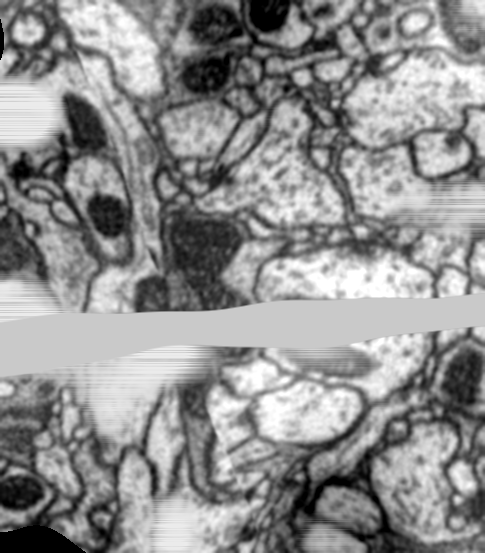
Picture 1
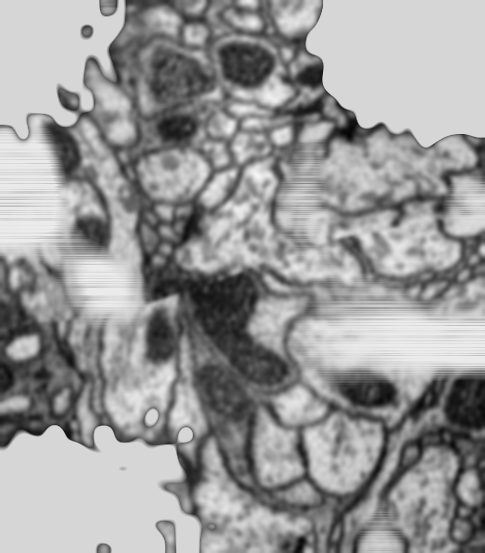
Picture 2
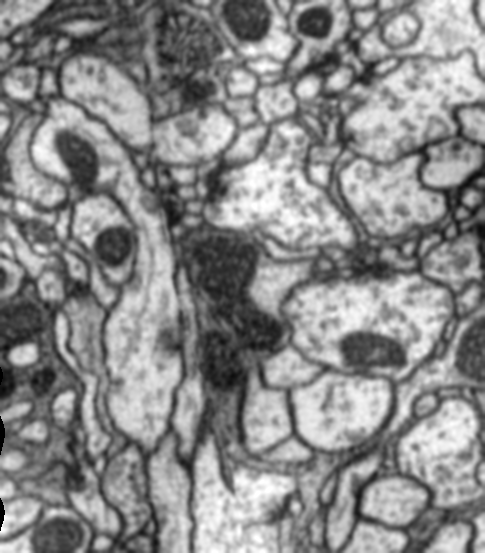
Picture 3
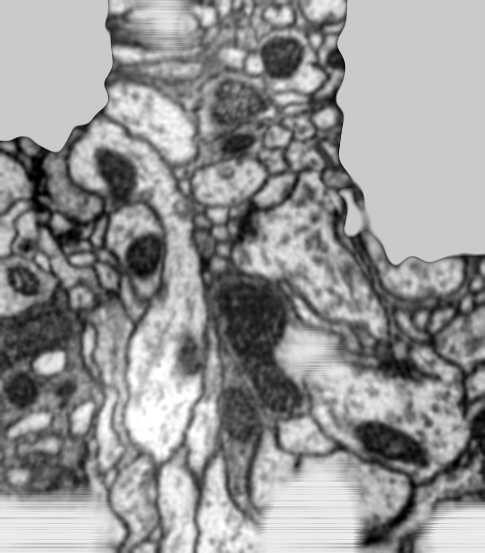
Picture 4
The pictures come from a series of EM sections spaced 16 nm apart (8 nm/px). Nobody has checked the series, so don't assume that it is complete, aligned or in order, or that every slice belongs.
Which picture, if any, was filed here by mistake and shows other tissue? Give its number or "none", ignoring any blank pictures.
none

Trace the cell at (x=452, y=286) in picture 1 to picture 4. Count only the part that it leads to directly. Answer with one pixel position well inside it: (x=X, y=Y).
(x=482, y=382)

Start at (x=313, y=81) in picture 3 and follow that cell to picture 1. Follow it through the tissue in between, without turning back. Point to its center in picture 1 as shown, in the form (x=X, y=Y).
(x=303, y=78)

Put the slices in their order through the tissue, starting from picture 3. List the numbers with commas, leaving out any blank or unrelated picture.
3, 4, 2, 1

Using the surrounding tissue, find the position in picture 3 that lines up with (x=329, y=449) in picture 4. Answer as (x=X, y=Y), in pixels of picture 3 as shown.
(x=313, y=374)

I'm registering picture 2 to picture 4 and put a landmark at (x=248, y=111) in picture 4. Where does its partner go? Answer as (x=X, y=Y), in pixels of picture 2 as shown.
(x=188, y=88)

